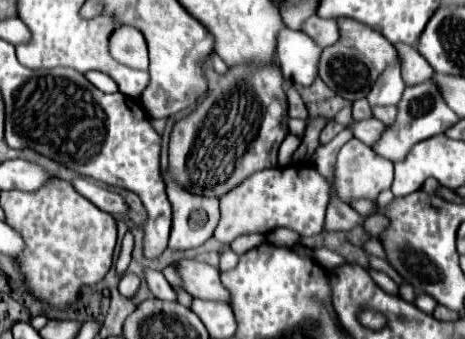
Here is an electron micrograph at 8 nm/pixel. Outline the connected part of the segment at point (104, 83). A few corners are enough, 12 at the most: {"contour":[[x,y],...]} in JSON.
{"contour":[[87,72],[95,88],[103,92],[117,92],[115,84],[103,72]]}

